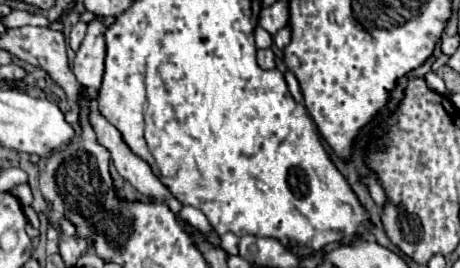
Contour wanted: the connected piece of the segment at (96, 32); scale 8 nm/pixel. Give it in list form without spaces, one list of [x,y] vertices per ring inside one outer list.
[[[100,18],[88,22],[86,38],[76,52],[72,72],[76,74],[78,82],[88,90],[88,94],[98,94],[102,74],[104,74],[104,56],[106,56],[106,40],[104,40],[106,26]]]

